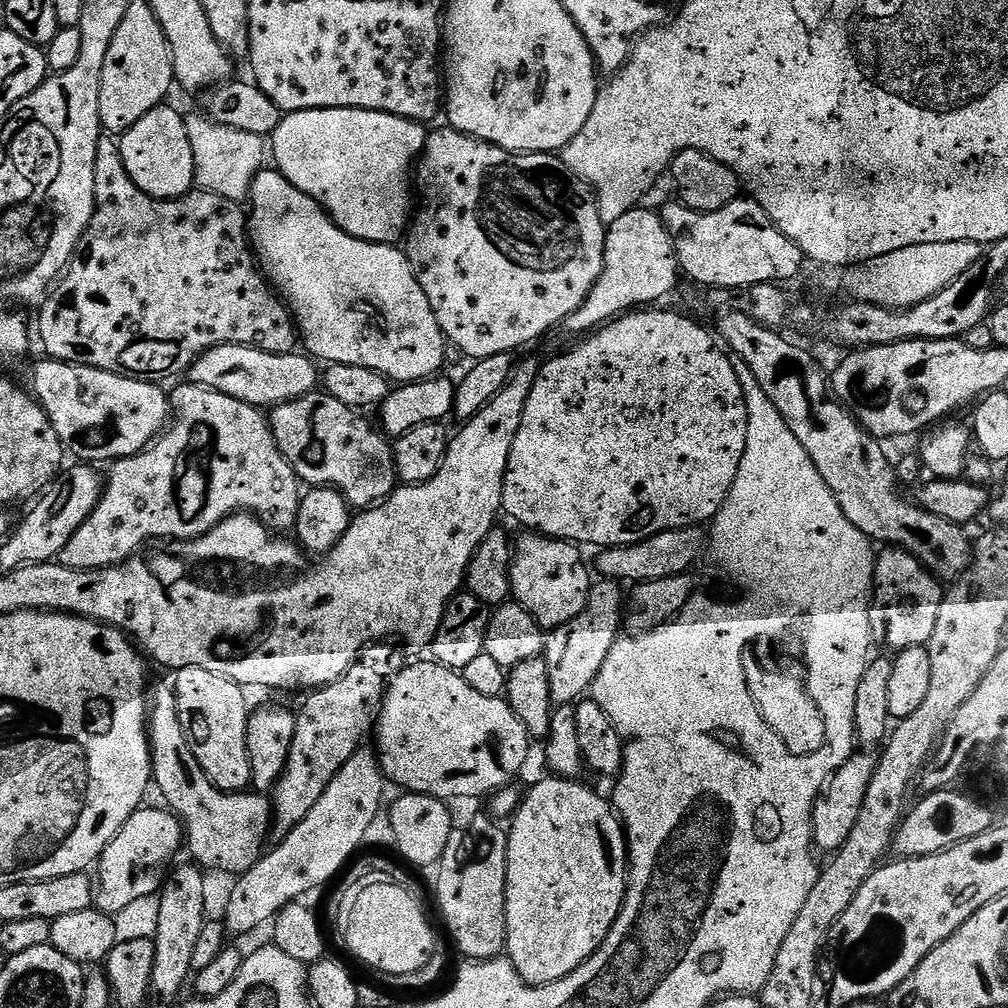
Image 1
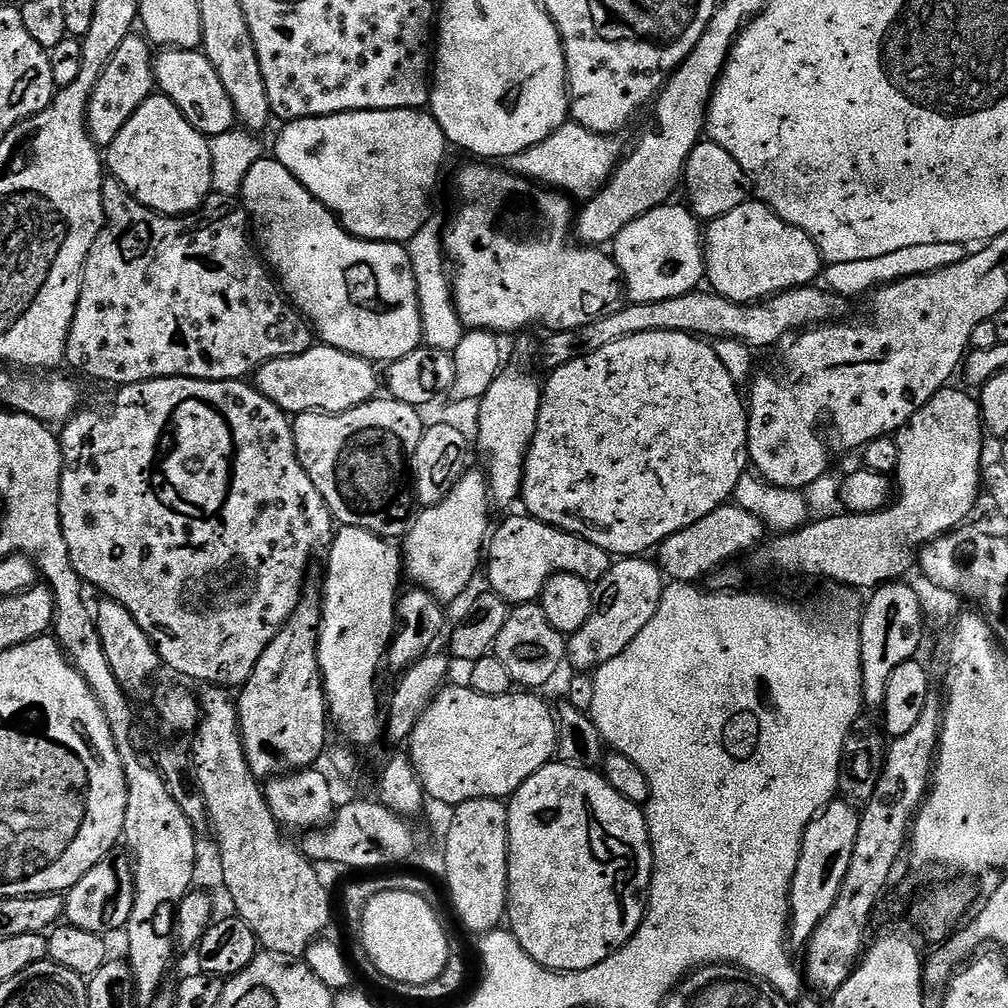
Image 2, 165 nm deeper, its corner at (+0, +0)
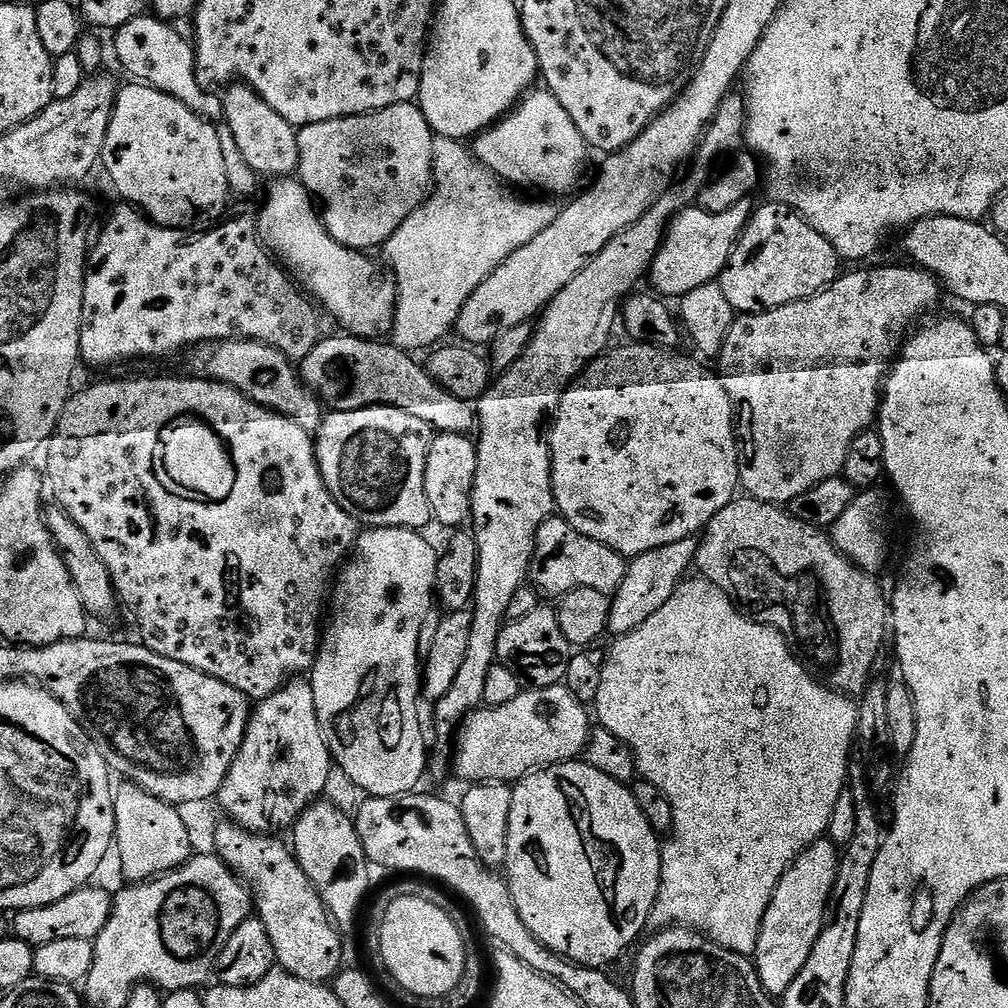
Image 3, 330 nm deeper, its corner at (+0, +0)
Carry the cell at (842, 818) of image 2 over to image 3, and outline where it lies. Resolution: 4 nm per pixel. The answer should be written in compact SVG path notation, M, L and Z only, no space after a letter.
M827 838L816 840L789 866L786 874L778 882L776 893L772 895L770 906L766 910L766 918L762 918L762 930L758 934L758 946L754 953L756 973L773 998L782 998L786 990L790 990L790 982L802 974L802 966L806 966L806 958L810 958L810 950L814 950L814 942L818 942L818 934L824 929L824 919L828 916L830 894L834 890L834 878L838 878L841 849Z

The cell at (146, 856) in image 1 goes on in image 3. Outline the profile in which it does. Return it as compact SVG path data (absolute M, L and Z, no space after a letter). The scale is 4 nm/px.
M85 886L74 894L41 908L23 908L10 920L10 932L15 939L31 944L33 949L46 946L46 942L59 942L62 938L86 938L95 941L106 926L112 913L113 893L104 888Z

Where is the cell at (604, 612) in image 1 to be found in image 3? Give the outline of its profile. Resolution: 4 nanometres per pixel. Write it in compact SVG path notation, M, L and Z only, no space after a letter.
M687 536L678 542L658 546L641 556L631 557L622 586L611 597L612 619L608 621L608 632L617 637L626 636L638 630L638 626L642 626L642 622L646 622L650 614L658 614L658 610L662 610L662 606L670 602L670 594L674 594L686 574L693 571L698 549L700 540L696 536Z

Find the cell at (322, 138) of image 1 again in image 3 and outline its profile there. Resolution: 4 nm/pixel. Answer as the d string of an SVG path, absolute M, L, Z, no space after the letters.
M416 102L390 106L389 108L378 110L377 112L368 112L365 116L343 116L337 120L308 124L304 128L299 129L298 150L300 151L300 166L298 169L298 179L318 201L319 207L322 209L324 225L328 227L328 232L338 243L347 248L355 248L357 250L372 250L368 248L379 249L394 234L394 230L398 230L402 226L402 222L406 222L406 218L410 218L410 214L414 214L414 210L420 208L420 205L427 200L429 191L433 185L433 139L434 133L432 127L426 122L420 105Z

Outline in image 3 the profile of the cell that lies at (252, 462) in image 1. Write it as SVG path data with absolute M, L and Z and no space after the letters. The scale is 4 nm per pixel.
M156 376L153 380L104 380L69 396L56 433L46 445L46 480L51 495L52 492L56 495L55 503L80 527L82 534L94 542L98 558L106 562L119 603L123 607L125 604L136 615L137 626L148 635L146 647L174 662L182 662L202 674L218 678L259 702L273 696L293 678L311 673L316 653L320 650L326 597L338 569L355 549L356 538L362 528L353 516L338 506L338 502L334 502L330 490L326 490L326 482L316 461L313 433L302 430L302 426L288 416L247 400L228 384L203 378L187 379Z

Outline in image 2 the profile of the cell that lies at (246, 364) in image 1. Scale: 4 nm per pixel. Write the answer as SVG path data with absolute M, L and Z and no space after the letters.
M317 343L297 356L283 356L277 360L266 362L254 373L254 386L270 402L289 414L302 412L345 412L351 408L362 406L377 395L376 387L381 387L382 380L376 377L377 365L371 360L363 360L360 356L346 354L328 344Z

